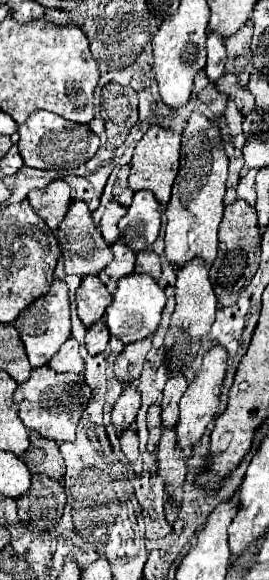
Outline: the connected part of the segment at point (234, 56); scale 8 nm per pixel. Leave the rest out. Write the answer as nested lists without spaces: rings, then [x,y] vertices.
[[[252,22],[242,26],[234,38],[226,40],[226,50],[228,50],[228,62],[226,62],[226,72],[232,72],[238,76],[238,82],[242,86],[248,84],[248,76],[252,70],[250,62],[250,38],[252,38]]]

